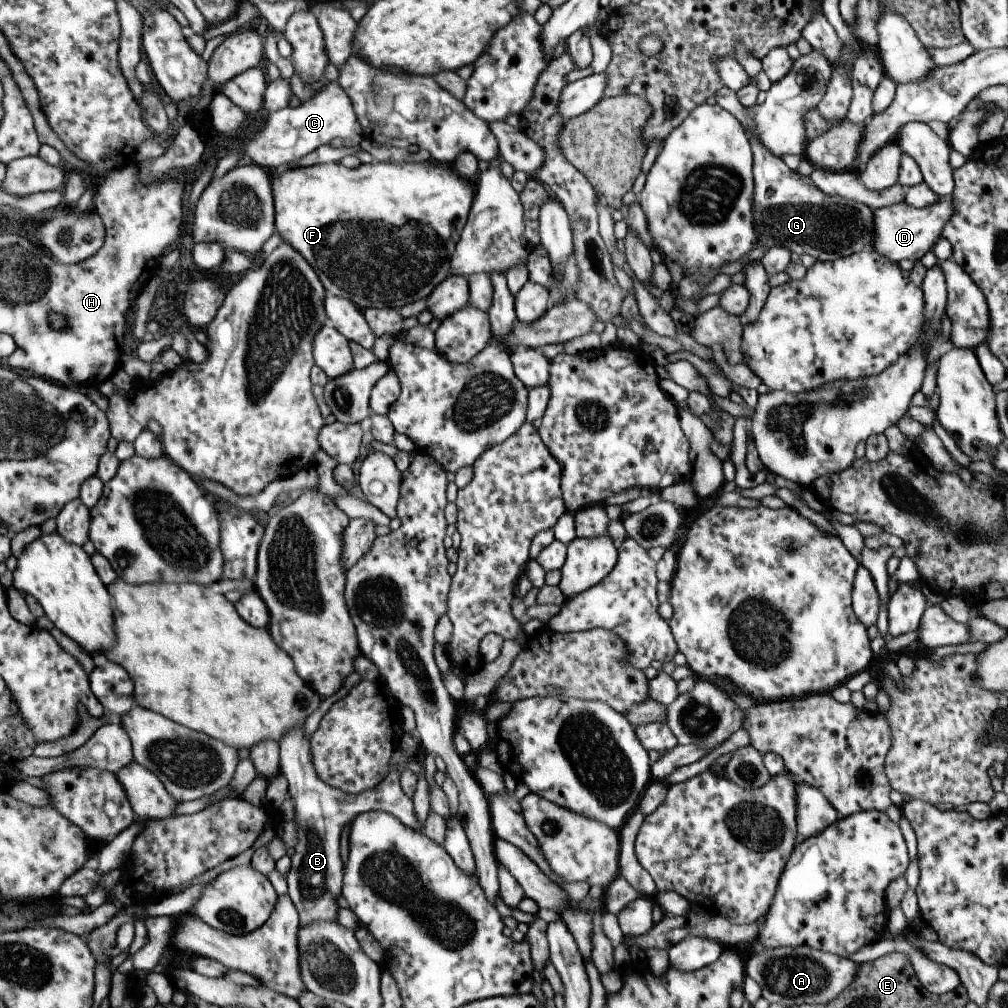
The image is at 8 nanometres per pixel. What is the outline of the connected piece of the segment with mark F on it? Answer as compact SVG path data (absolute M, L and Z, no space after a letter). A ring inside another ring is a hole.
M373 160L360 164L357 168L348 169L341 163L330 162L287 169L269 175L269 180L274 206L274 230L282 241L289 243L311 266L327 294L351 301L362 312L369 307L398 311L406 304L421 299L425 300L433 287L451 274L448 272L449 259L455 243L460 237L461 228L466 223L472 203L471 187L468 180L460 177L451 166L435 164L431 160L422 163L392 163Z

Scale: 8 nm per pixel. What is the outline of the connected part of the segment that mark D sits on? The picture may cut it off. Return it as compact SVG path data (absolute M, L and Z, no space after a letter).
M952 196L948 201L937 201L926 209L916 209L904 201L889 206L879 207L873 211L872 250L886 261L898 264L900 260L919 261L920 258L940 238L942 226L952 215Z

